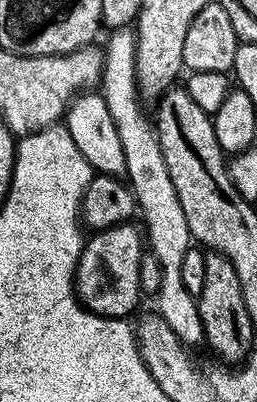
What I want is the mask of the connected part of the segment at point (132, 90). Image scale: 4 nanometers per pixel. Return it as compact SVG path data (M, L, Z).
M117 28L110 33L111 36L105 43L105 59L103 62L103 75L101 77L101 95L109 106L109 114L113 114L113 122L117 126L117 134L121 134L121 146L125 150L125 173L126 183L129 185L131 192L135 196L135 202L138 211L143 212L143 220L147 223L145 227L145 240L149 245L150 255L155 256L161 270L161 282L157 299L157 311L165 322L169 322L173 334L185 345L204 343L203 323L199 313L199 305L196 297L185 290L185 284L181 282L181 262L185 262L185 254L193 246L193 237L189 230L189 222L185 222L185 210L181 210L181 202L177 198L177 190L173 190L173 182L169 178L169 170L165 170L165 158L161 154L159 137L152 125L143 117L144 101L139 94L139 83L135 77L135 34L131 28Z

